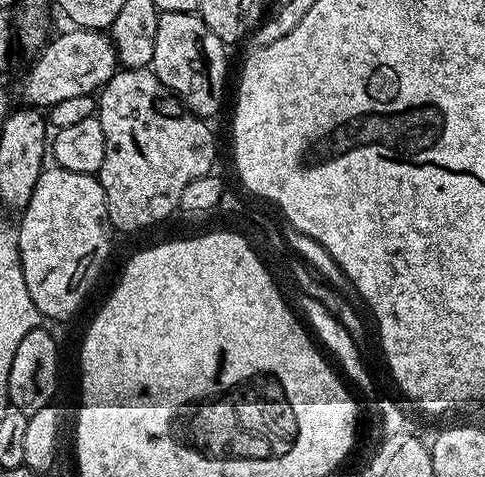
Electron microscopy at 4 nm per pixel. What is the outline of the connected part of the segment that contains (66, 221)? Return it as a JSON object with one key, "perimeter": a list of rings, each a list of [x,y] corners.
{"perimeter":[[[56,166],[46,167],[39,182],[35,182],[29,205],[23,209],[20,216],[17,249],[21,251],[21,269],[27,282],[27,294],[31,294],[31,302],[35,302],[42,317],[65,320],[80,310],[85,295],[92,290],[93,283],[109,256],[111,225],[101,181],[96,175],[79,174]]]}

